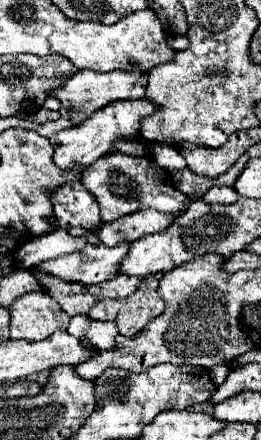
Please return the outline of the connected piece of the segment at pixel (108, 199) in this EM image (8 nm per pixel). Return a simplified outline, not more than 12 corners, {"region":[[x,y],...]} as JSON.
{"region":[[108,153],[82,175],[104,223],[188,197],[152,159]]}

